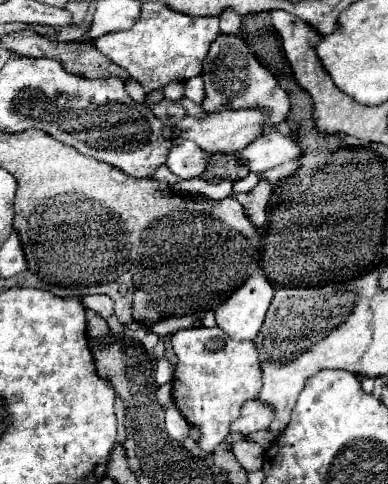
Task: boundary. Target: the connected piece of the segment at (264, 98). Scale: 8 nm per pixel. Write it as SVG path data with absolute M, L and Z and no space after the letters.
M220 34L212 44L202 72L206 84L206 100L202 102L202 110L208 114L220 110L242 110L242 108L264 108L270 112L264 128L276 128L282 124L290 112L288 94L278 86L276 78L250 54L248 46L238 36Z

